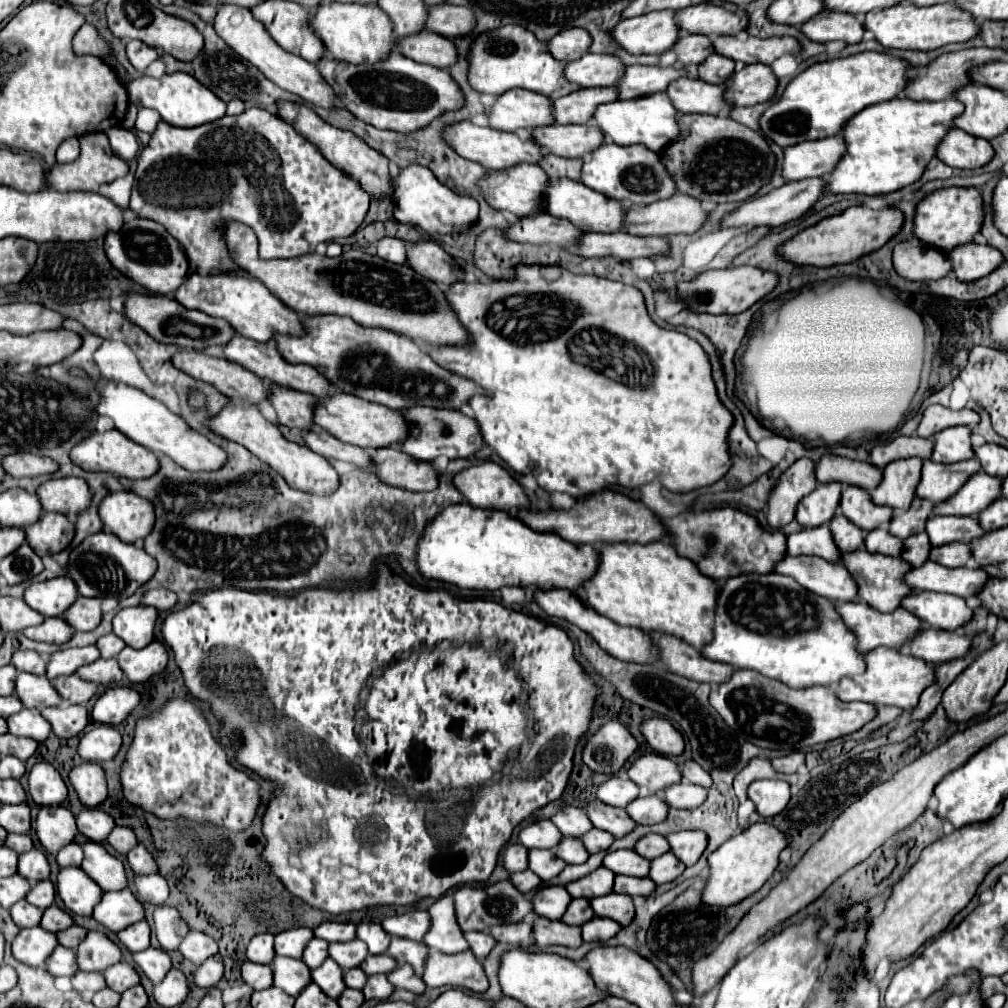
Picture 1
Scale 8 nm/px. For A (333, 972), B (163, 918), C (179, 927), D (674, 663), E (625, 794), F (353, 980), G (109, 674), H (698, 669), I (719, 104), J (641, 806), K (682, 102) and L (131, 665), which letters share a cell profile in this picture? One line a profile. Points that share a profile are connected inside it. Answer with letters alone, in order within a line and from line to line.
A
B C
D H
E
F
G
I K
J
L

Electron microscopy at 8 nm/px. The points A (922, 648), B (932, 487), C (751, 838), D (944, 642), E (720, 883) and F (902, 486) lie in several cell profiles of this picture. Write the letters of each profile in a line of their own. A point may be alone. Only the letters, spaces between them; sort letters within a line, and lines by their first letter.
A D
B
C E
F

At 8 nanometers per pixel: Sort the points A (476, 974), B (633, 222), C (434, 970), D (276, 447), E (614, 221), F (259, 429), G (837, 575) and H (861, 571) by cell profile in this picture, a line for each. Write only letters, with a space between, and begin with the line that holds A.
A C
B
D F
E
G
H

